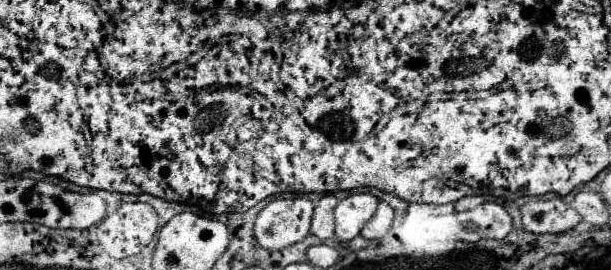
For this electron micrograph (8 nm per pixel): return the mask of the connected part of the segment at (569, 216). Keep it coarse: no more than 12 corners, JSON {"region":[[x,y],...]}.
{"region":[[560,197],[530,201],[522,223],[530,233],[564,233],[580,217]]}

